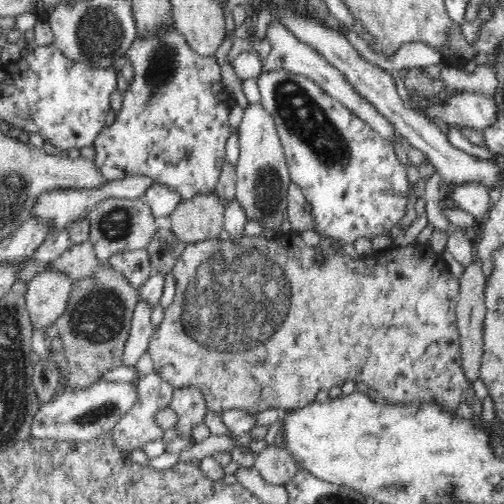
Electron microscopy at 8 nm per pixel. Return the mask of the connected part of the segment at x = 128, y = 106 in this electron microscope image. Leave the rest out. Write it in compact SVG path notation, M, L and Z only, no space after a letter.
M173 22L158 34L142 34L130 43L128 60L134 68L134 80L123 92L122 108L115 121L105 126L93 142L95 165L109 180L144 175L156 183L180 193L182 201L214 191L227 164L226 141L231 126L228 118L212 116L216 106L228 100L220 82L220 64L216 55L202 56L190 48Z

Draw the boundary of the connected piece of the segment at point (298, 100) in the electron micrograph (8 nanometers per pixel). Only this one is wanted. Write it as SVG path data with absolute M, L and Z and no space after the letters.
M262 70L257 77L259 86L261 105L268 114L272 115L276 129L285 152L285 159L289 168L289 175L292 181L300 187L305 201L310 206L309 214L313 218L313 228L320 236L328 238L333 243L345 245L352 244L358 238L368 238L372 240L376 236L388 236L390 230L404 218L406 206L408 206L408 192L410 192L410 182L406 177L406 167L398 161L394 147L391 142L378 135L368 123L362 120L356 113L346 108L335 98L328 96L315 82L306 78L302 74L288 73L287 70Z

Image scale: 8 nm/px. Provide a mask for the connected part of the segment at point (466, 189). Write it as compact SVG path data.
M467 182L455 184L447 192L448 200L454 202L455 208L472 214L478 222L482 222L490 210L488 188L482 183Z

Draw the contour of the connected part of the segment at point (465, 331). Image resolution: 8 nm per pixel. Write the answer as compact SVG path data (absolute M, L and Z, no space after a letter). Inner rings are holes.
M480 260L472 261L464 266L464 271L459 278L459 299L456 314L458 329L461 334L461 358L463 370L468 381L472 384L480 378L480 364L483 356L483 322L486 314L485 286L487 278L482 272Z

